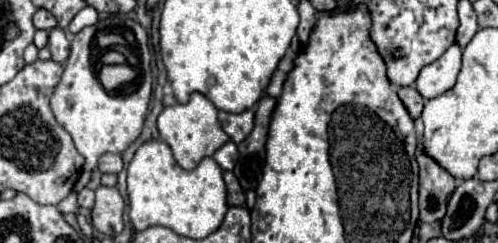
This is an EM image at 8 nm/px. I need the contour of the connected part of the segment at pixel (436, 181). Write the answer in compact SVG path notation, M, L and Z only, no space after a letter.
M418 146L420 164L420 222L438 222L446 214L448 198L454 192L454 178L440 168Z

